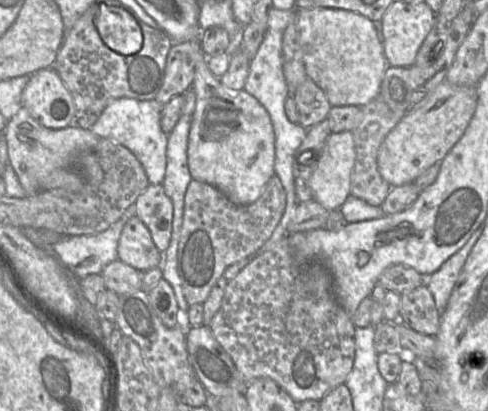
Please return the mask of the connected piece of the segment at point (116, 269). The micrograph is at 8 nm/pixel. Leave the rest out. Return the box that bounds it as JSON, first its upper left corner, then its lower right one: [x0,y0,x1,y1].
[101,259,142,295]

